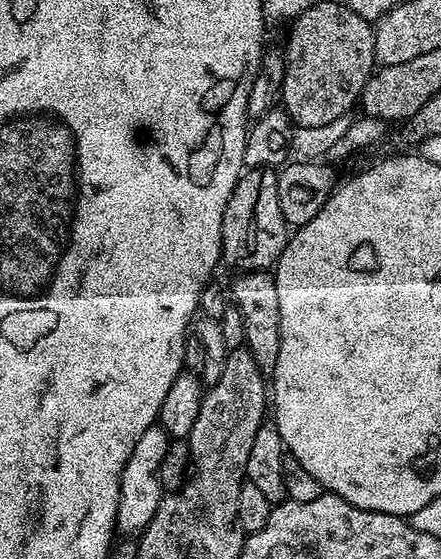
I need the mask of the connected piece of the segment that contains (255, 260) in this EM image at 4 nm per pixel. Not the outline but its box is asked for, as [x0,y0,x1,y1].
[222,168,288,272]

